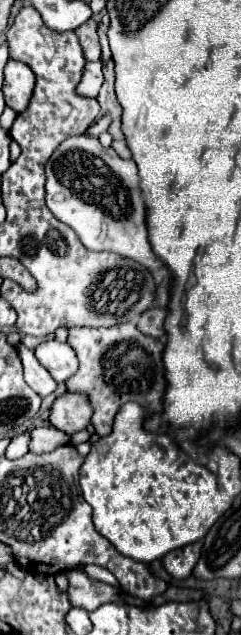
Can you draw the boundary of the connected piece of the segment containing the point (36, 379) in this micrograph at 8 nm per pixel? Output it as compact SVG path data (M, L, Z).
M19 345L17 351L19 351L19 357L23 361L25 381L31 385L31 389L41 397L51 395L57 389L57 381L53 381L49 371L43 369L43 365L37 361L37 357L35 357L35 353L31 349L27 349L25 345Z

